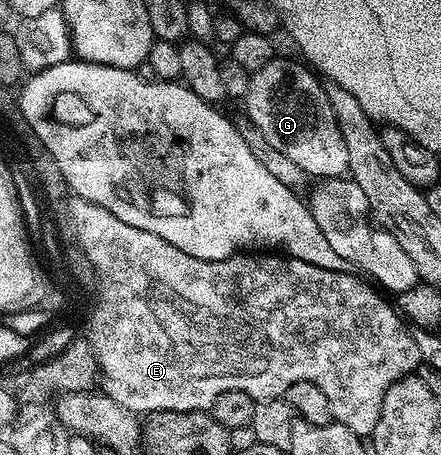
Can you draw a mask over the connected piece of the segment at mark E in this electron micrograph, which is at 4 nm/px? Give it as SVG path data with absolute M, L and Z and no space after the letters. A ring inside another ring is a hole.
M74 197L72 201L73 218L76 219L78 234L81 235L85 248L89 250L89 257L93 258L93 262L97 263L98 270L102 270L104 273L107 288L107 304L102 309L97 331L91 340L93 351L97 357L99 378L103 383L103 392L111 400L115 400L115 404L132 410L138 416L148 416L155 413L156 410L166 410L167 412L208 411L211 408L211 398L191 398L191 396L181 398L181 394L185 394L185 390L191 394L193 384L191 384L191 378L187 378L187 374L189 376L193 374L195 382L209 384L209 382L213 382L211 376L219 376L219 372L221 372L221 376L225 376L225 374L231 376L231 384L221 384L223 388L227 388L227 392L232 390L235 392L247 392L247 396L251 396L255 400L280 398L287 392L287 388L291 388L291 384L299 384L300 382L319 384L319 388L323 388L323 396L327 396L327 400L331 400L333 421L351 428L351 432L369 436L372 435L375 424L381 415L383 396L396 382L412 375L422 365L419 344L415 344L410 327L403 321L402 315L393 306L392 308L389 307L368 286L367 283L369 282L356 273L353 273L353 275L345 270L315 268L315 264L307 264L307 260L282 256L277 252L238 252L232 258L224 258L223 260L199 260L195 256L187 256L187 252L175 248L175 244L163 240L163 236L143 232L143 228L131 228L131 224L123 224L123 220L119 220L119 216L107 212L107 208L103 208L99 204L93 204L79 197ZM195 348L199 350L197 358L191 358L189 350L195 350Z

